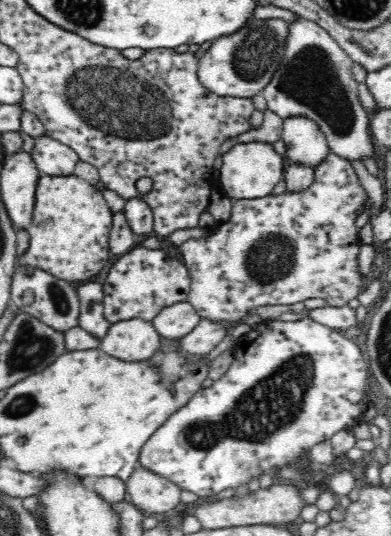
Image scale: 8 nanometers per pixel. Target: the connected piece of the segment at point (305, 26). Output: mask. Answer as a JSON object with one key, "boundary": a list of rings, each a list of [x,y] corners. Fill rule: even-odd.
{"boundary":[[[303,18],[291,22],[290,38],[279,70],[262,94],[268,108],[282,119],[305,115],[321,127],[331,153],[351,162],[375,158],[375,141],[369,125],[369,112],[358,95],[358,83],[353,77],[354,63],[339,44],[318,24]]]}

